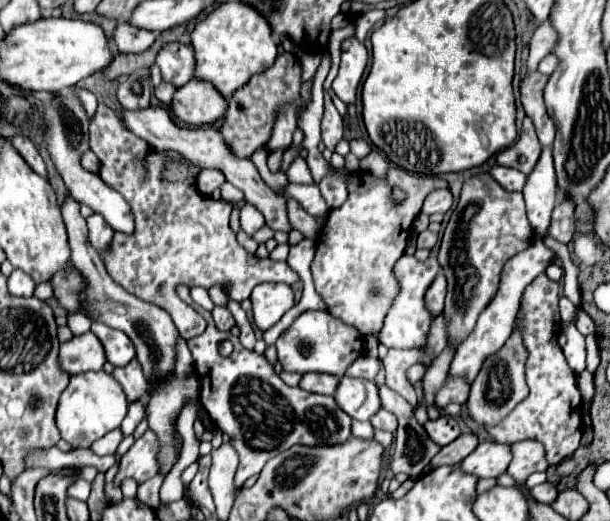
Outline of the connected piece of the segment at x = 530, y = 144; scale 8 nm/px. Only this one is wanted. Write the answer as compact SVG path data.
M525 117L523 119L523 129L521 129L519 141L513 143L509 149L501 151L497 155L497 163L499 165L505 165L505 167L519 169L523 173L529 173L537 165L539 155L541 155L541 145L537 141L533 121L529 117Z

